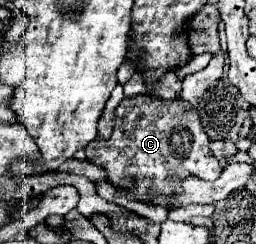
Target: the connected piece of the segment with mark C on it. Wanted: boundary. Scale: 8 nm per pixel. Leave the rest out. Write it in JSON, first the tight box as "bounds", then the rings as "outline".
{"bounds":[84,96,222,200],"outline":[[[134,96],[134,98],[124,98],[118,108],[114,110],[114,128],[112,128],[112,136],[108,140],[102,140],[100,136],[96,136],[84,150],[86,150],[86,158],[96,164],[102,166],[108,174],[108,180],[114,186],[122,186],[122,188],[130,188],[130,192],[134,194],[136,200],[146,200],[146,194],[150,194],[150,190],[156,190],[158,194],[176,194],[180,192],[180,180],[186,176],[198,176],[202,180],[216,180],[222,172],[220,162],[214,158],[214,154],[208,148],[208,136],[204,134],[204,128],[200,126],[200,114],[196,112],[196,108],[186,102],[186,100],[162,100],[158,96]]]}

